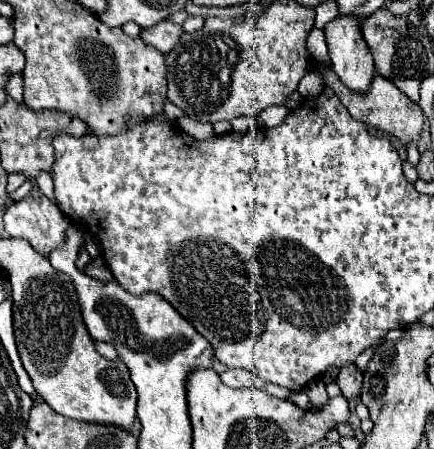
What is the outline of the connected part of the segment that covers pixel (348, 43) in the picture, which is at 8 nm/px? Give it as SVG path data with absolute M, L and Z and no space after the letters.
M337 16L335 20L331 20L325 26L325 40L327 40L327 48L329 48L329 58L331 58L331 70L339 76L339 80L357 94L367 92L375 78L375 68L373 68L373 56L359 30L359 18Z

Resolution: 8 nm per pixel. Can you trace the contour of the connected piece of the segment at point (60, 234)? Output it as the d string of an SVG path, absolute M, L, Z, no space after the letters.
M33 192L25 200L13 202L5 210L5 230L7 230L7 234L13 236L13 238L29 240L29 244L35 250L39 250L39 254L43 254L45 258L49 256L49 252L53 252L55 248L65 244L67 228L69 228L67 216L47 196L43 196L41 192Z

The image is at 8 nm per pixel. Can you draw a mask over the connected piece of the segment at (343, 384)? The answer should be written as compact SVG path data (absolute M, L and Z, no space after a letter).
M355 364L351 366L343 366L339 370L339 376L337 376L337 384L341 388L341 394L351 400L351 398L359 398L359 390L363 388L363 374L357 370Z

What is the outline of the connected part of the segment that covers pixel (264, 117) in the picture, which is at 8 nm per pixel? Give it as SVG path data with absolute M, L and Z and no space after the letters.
M283 106L267 108L267 110L263 110L261 116L257 116L257 126L263 126L263 128L275 126L275 124L281 122L281 118L283 118L285 114L287 114L287 108L283 108Z

